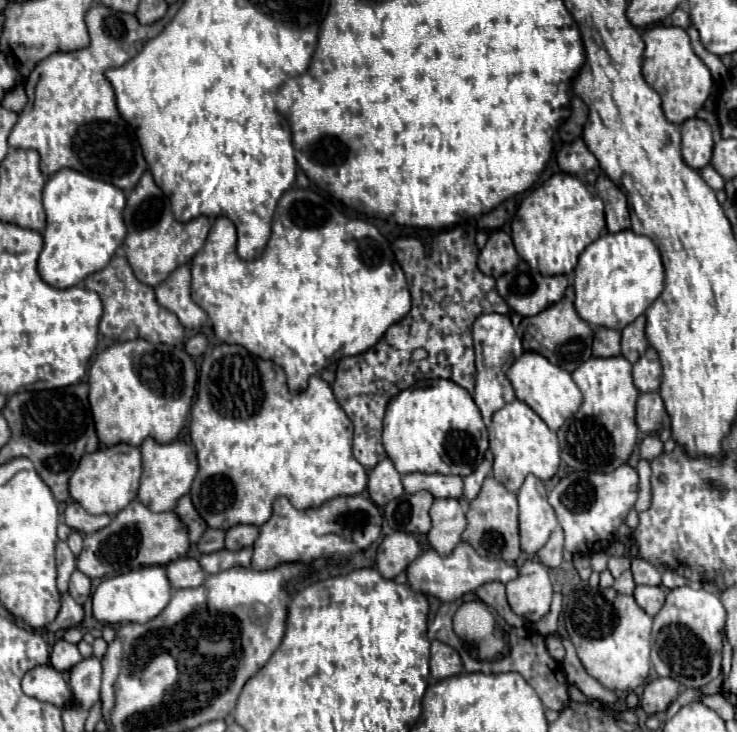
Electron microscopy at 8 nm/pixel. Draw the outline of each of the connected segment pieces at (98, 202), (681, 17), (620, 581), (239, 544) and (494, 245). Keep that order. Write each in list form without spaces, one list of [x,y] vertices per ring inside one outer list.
[[[63,168],[47,180],[43,190],[43,206],[47,212],[47,228],[43,232],[45,246],[39,256],[39,274],[55,288],[77,286],[89,274],[105,268],[125,240],[125,194],[109,182]]]
[[[677,8],[677,10],[667,18],[667,22],[673,24],[673,26],[679,26],[679,28],[685,28],[685,30],[687,30],[689,24],[691,24],[691,22],[689,22],[689,14],[687,14],[683,8]]]
[[[625,570],[625,572],[615,580],[613,588],[615,588],[617,592],[621,592],[621,594],[633,594],[633,590],[635,590],[635,580],[633,580],[631,570]]]
[[[233,526],[225,534],[225,548],[239,550],[245,546],[253,546],[259,536],[259,526]]]
[[[497,230],[487,240],[485,248],[479,254],[479,268],[487,276],[499,278],[505,272],[511,272],[519,264],[519,256],[511,242],[511,236]]]

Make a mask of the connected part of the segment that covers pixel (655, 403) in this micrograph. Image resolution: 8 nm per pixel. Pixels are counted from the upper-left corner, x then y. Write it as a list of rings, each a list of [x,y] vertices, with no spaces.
[[[659,392],[641,394],[637,400],[637,426],[643,434],[655,434],[661,428],[665,416],[663,400]]]

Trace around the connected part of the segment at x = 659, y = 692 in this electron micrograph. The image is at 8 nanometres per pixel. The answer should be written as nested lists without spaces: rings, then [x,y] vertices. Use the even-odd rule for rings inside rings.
[[[655,678],[651,680],[641,696],[641,708],[651,716],[665,712],[667,706],[675,700],[679,692],[679,684],[673,678]]]

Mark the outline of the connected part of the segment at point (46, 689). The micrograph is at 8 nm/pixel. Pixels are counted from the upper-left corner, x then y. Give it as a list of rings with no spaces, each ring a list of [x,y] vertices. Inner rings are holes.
[[[41,664],[23,676],[23,692],[37,700],[57,704],[63,708],[69,704],[69,686],[59,670],[51,664]]]

